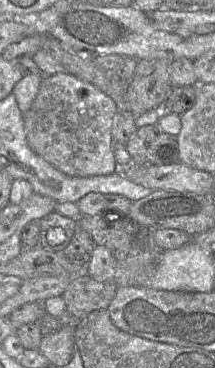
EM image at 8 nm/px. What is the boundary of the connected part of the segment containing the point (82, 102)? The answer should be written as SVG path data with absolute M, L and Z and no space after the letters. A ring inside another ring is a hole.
M60 72L44 76L38 93L24 114L30 148L69 176L109 175L118 171L112 152L112 124L119 106L91 83Z

